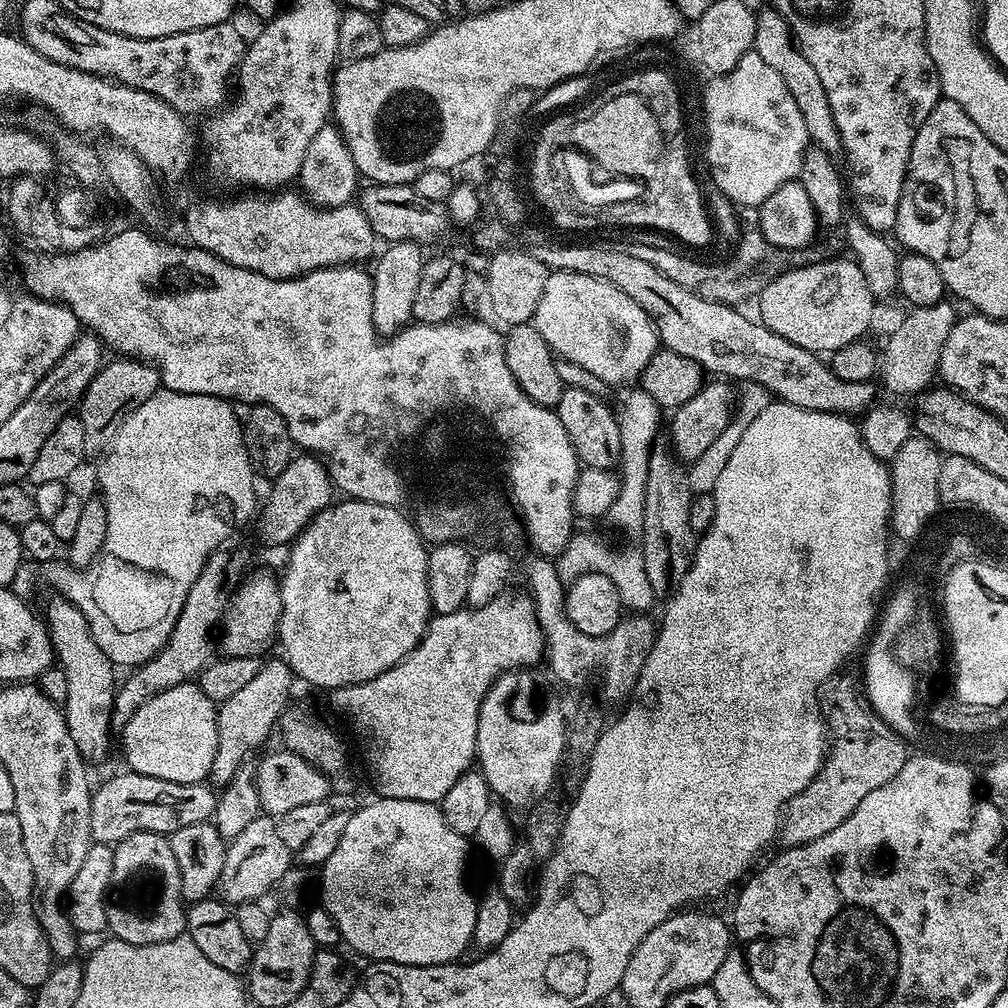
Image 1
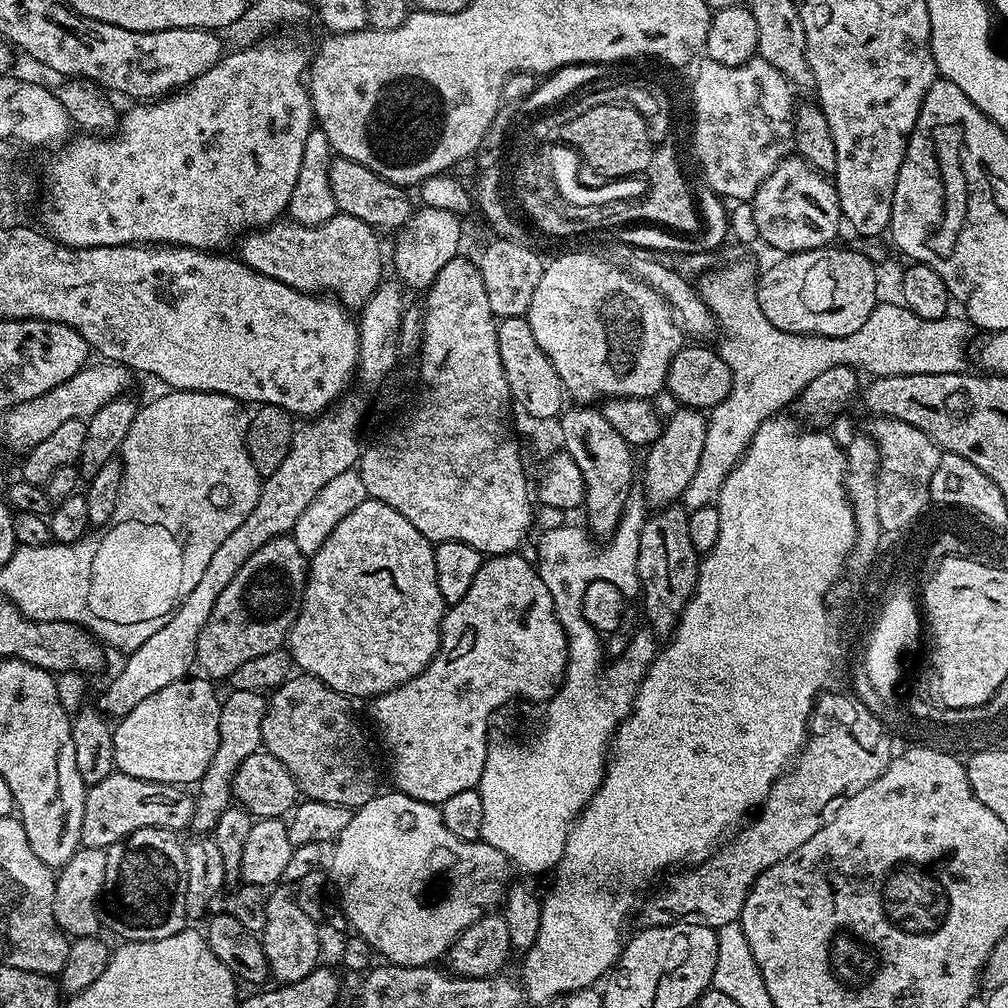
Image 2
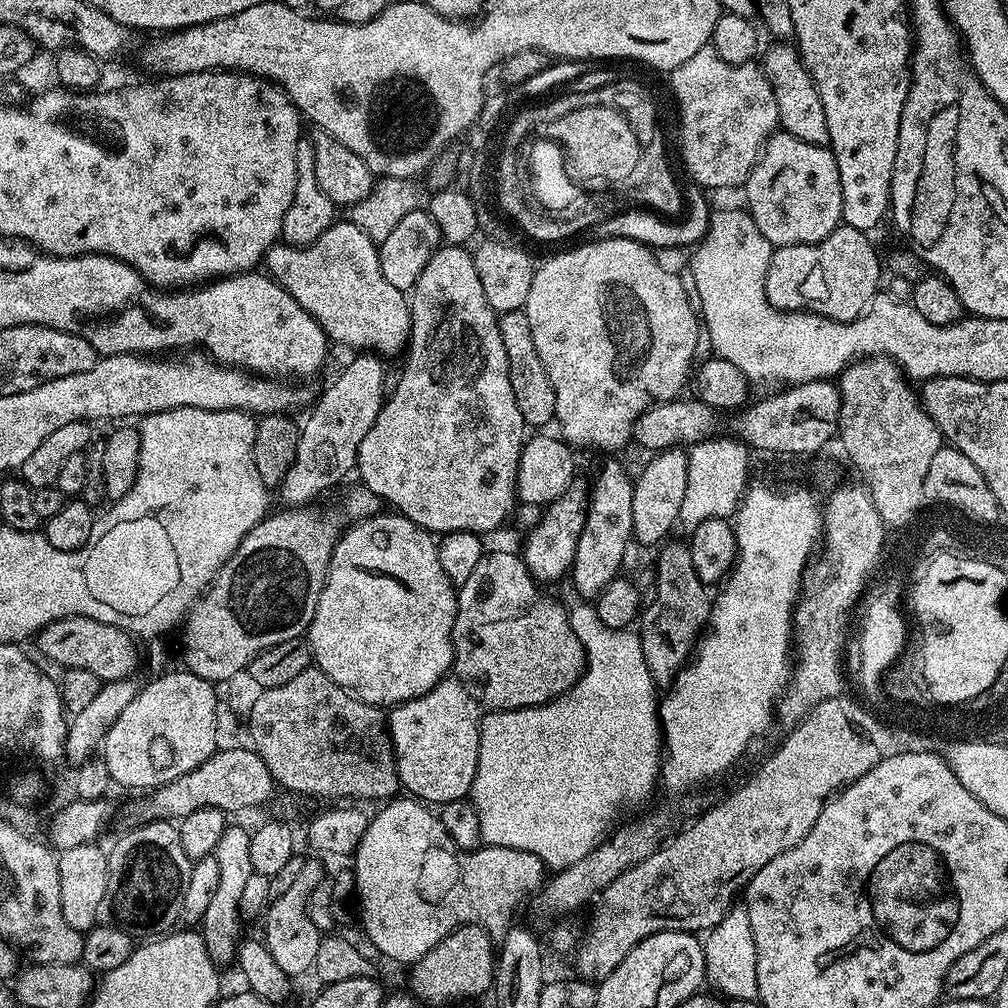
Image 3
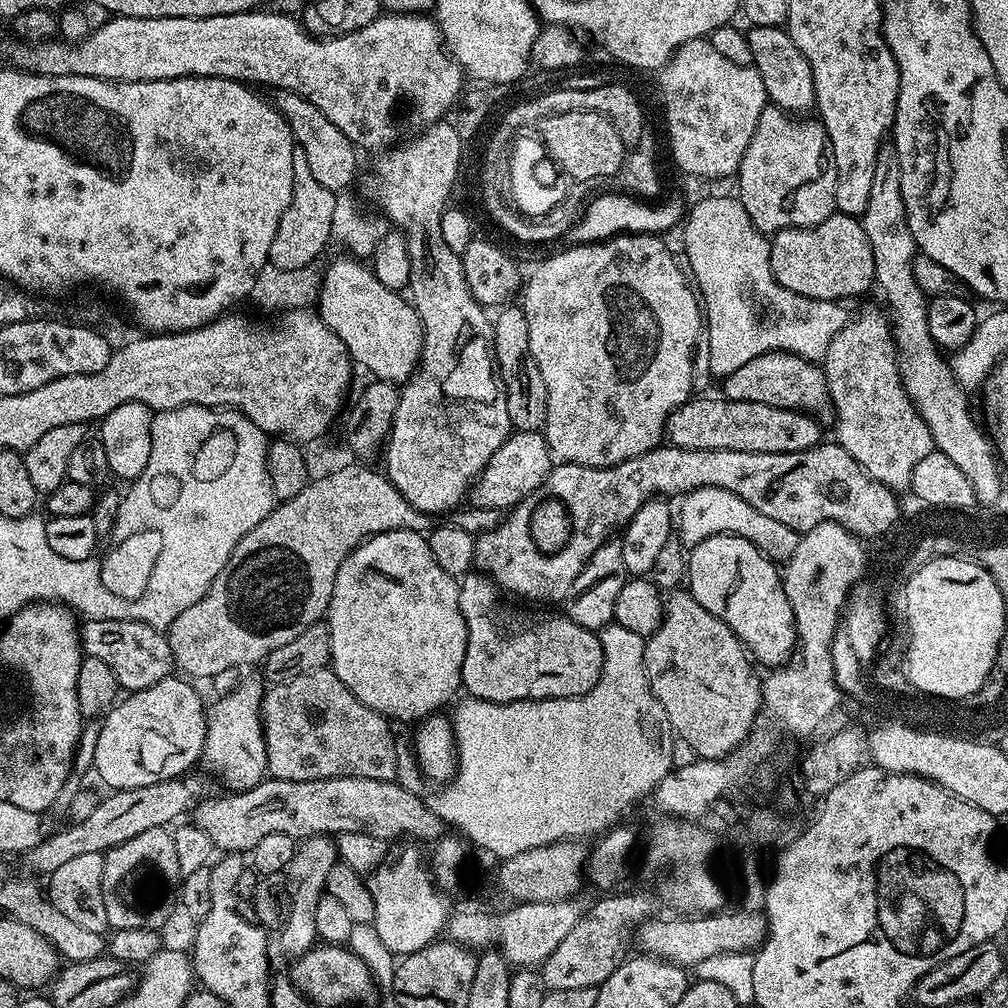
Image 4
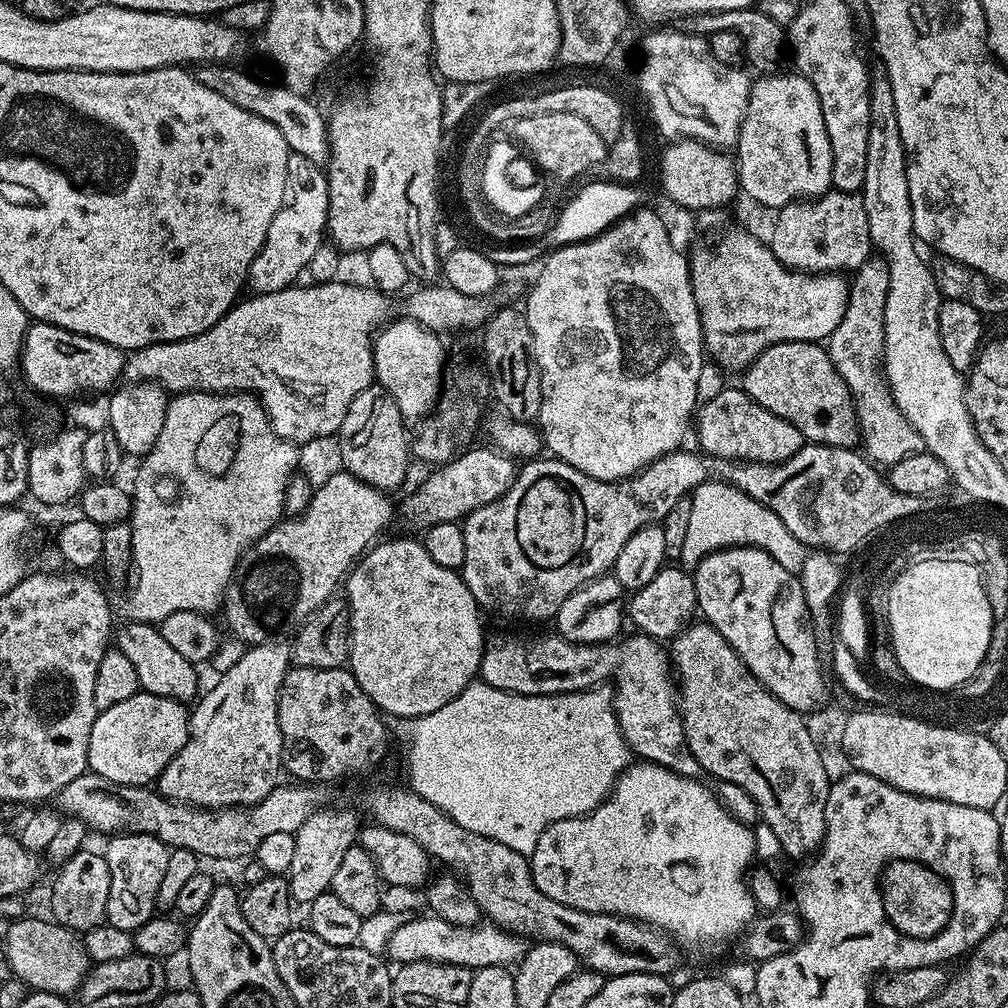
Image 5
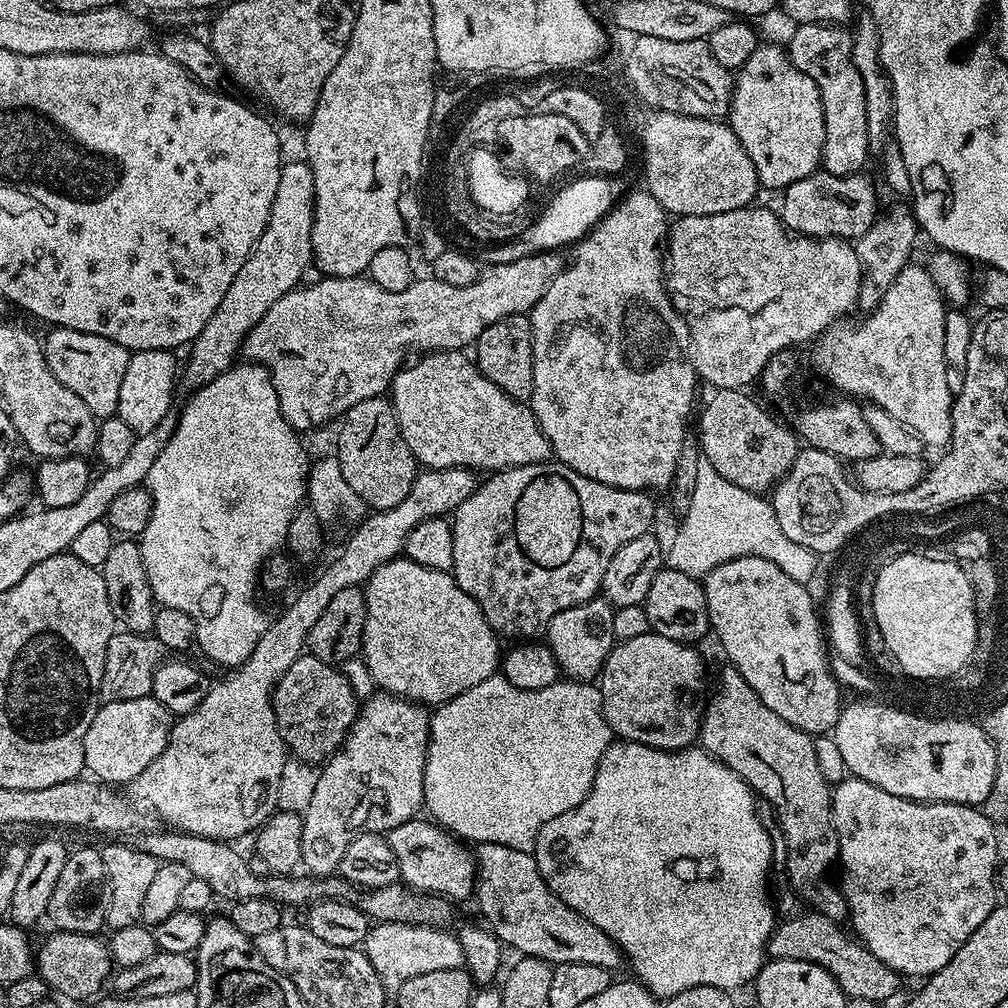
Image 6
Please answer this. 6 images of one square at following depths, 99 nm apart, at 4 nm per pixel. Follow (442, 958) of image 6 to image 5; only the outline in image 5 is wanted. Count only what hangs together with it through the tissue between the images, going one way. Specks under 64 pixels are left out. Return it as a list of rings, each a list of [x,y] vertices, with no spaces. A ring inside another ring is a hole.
[[[420,914],[415,920],[394,930],[393,936],[389,938],[386,956],[389,961],[396,960],[397,965],[409,964],[415,960],[433,960],[477,970],[515,965],[524,957],[525,951],[525,937],[517,936],[515,932],[508,932],[491,922],[481,922],[474,928],[467,928],[431,914]]]

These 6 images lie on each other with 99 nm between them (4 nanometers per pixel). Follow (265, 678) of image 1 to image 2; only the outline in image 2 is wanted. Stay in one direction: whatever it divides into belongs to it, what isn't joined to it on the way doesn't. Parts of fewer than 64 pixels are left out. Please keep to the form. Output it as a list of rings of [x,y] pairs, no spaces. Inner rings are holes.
[[[232,690],[229,693],[228,697],[223,697],[220,705],[218,750],[214,750],[214,758],[210,758],[210,766],[206,766],[206,774],[202,774],[194,792],[196,805],[190,828],[196,834],[211,834],[218,826],[218,818],[222,818],[234,800],[232,775],[240,769],[242,762],[246,762],[246,758],[250,758],[250,754],[259,752],[262,748],[262,718],[268,709],[265,693],[250,690]]]

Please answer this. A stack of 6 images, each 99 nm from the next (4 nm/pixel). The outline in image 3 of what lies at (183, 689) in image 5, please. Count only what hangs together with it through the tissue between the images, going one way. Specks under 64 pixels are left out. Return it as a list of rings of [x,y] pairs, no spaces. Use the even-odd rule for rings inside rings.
[[[67,616],[61,620],[51,620],[45,628],[40,629],[35,637],[36,648],[52,664],[61,664],[61,669],[85,668],[92,674],[98,674],[101,682],[109,680],[123,680],[133,675],[136,663],[141,663],[142,652],[136,649],[137,641],[132,633],[122,630],[118,626],[110,626],[110,622],[98,622],[94,618],[85,616]]]

